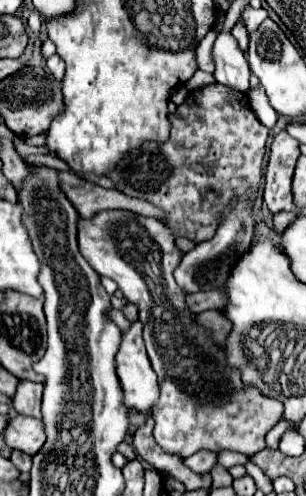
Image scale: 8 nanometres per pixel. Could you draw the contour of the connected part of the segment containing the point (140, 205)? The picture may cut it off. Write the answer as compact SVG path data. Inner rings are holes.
M58 172L60 188L68 196L68 200L78 210L80 218L90 218L100 210L130 210L140 216L164 218L164 212L144 200L130 198L118 190L106 190L98 184L90 184L86 180L76 178L72 172Z

